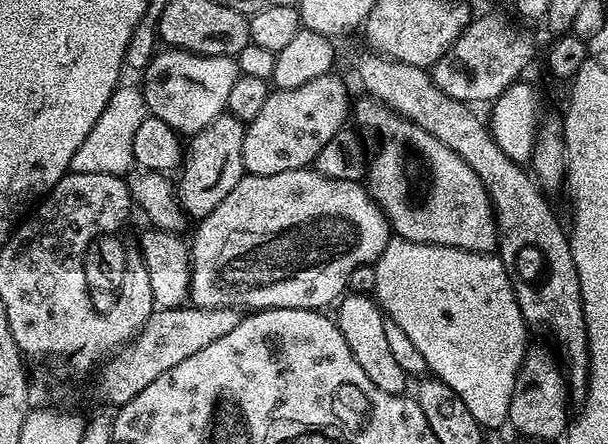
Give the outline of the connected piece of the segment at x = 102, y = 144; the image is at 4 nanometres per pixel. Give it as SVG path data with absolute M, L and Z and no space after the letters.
M119 85L114 90L112 99L107 108L101 113L100 119L96 120L92 130L84 138L84 143L76 150L72 158L71 171L78 173L102 173L123 177L127 175L135 165L134 153L132 152L133 141L136 132L149 117L147 102L144 100L141 87Z

